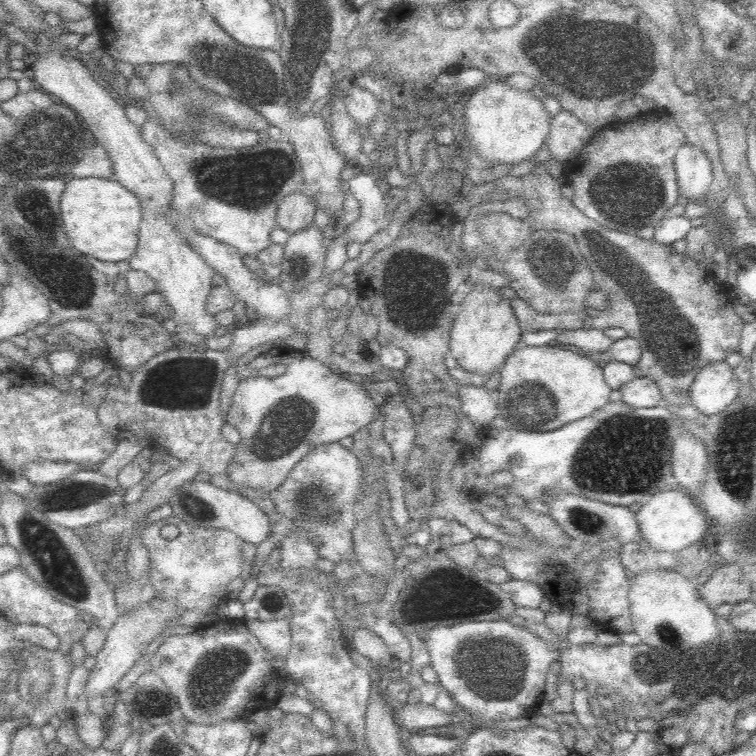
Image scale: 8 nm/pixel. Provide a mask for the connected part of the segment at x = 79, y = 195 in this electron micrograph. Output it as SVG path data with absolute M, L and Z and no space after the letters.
M72 178L62 194L60 212L70 246L92 260L128 262L140 242L140 200L118 182L106 178Z

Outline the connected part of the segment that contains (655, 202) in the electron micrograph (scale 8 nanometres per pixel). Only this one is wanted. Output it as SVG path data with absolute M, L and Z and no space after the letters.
M648 108L636 116L636 120L630 122L616 122L610 124L606 130L600 130L594 134L592 142L584 148L584 152L578 154L570 164L564 166L564 178L574 190L572 204L580 212L584 212L588 218L598 222L600 226L608 230L620 230L624 234L636 234L636 230L644 226L658 226L658 222L666 216L670 216L672 208L676 204L682 204L680 200L680 188L676 184L674 176L674 156L678 148L686 142L684 132L678 128L674 118L662 110Z

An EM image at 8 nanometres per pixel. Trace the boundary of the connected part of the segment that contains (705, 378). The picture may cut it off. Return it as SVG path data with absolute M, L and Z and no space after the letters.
M724 360L712 362L698 372L696 382L692 382L692 402L702 414L718 414L738 396L738 382L734 378L734 368Z

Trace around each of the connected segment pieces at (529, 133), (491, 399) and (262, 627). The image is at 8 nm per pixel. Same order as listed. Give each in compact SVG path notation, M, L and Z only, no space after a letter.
M486 82L482 88L470 92L464 110L466 142L470 150L486 160L494 162L496 168L510 168L532 156L542 156L542 144L550 136L552 118L544 110L544 100L530 92L518 92L508 86L508 82Z
M460 384L458 386L458 396L460 396L462 412L476 426L482 426L482 428L490 426L492 424L492 418L500 410L498 408L498 396L496 396L496 392L490 392L484 386Z
M244 618L246 628L250 630L250 634L254 634L258 638L258 642L268 650L270 656L282 658L286 660L290 654L290 646L292 646L292 632L290 632L290 622L284 620L246 620Z

